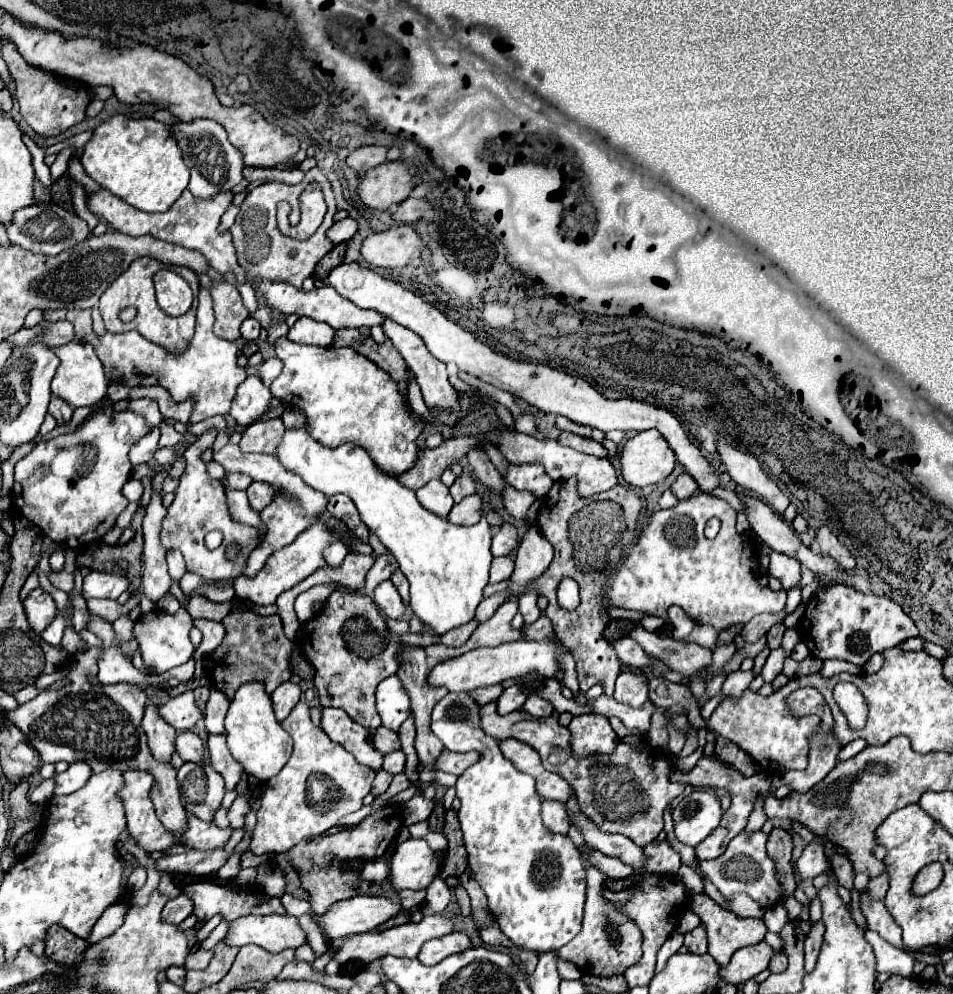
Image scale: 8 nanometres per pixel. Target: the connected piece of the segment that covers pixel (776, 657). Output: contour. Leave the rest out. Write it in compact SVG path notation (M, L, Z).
M783 648L771 650L771 654L769 654L769 658L767 658L767 662L765 662L763 670L761 670L761 676L763 676L765 682L773 682L781 674L785 658L787 658L787 652Z

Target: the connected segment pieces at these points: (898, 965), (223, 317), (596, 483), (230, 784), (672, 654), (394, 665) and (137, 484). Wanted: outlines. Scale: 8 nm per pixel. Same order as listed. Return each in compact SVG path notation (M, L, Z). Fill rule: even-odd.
M867 930L865 940L871 944L875 958L877 958L877 970L887 974L899 974L903 978L913 976L913 964L915 956L909 950L901 950L889 942L885 942L877 932Z
M215 282L211 298L215 306L215 334L225 340L237 340L241 336L239 326L249 316L239 292L227 282Z
M503 432L499 434L499 450L501 454L511 462L511 464L541 464L545 468L545 472L555 482L557 480L569 480L569 478L577 478L577 490L579 496L593 496L599 494L603 490L611 490L619 484L619 476L617 470L613 468L613 464L607 458L597 458L597 456L589 456L583 452L577 452L573 448L565 448L561 444L557 444L555 440L537 440L535 436L529 434L519 434L519 432Z
M209 734L207 750L209 750L209 758L211 758L213 768L225 778L227 790L235 788L235 784L243 776L243 766L231 756L231 752L225 744L225 734Z
M635 626L629 636L639 642L645 652L661 658L663 662L669 662L671 670L683 672L685 676L691 676L711 666L712 650L695 642L665 638L655 632L647 632L641 626Z
M335 588L331 592L331 596L325 600L323 608L307 624L301 626L301 630L295 638L295 644L299 646L301 654L317 670L315 672L315 688L317 688L319 702L321 702L323 708L325 706L341 708L349 716L353 716L355 722L359 722L365 728L375 730L375 728L381 726L381 718L377 716L373 694L375 694L375 688L381 680L385 680L391 674L397 674L401 640L387 628L383 612L379 610L379 606L367 594ZM351 616L365 616L375 630L385 632L385 650L381 654L365 660L365 658L359 658L359 656L347 652L345 642L341 638L341 628L343 628L343 622Z
M129 480L125 486L123 486L123 496L129 500L129 502L139 502L141 496L143 496L143 484L141 480Z

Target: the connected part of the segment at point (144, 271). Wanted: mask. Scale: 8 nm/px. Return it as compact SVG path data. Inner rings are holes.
M137 258L131 262L131 266L103 292L103 296L99 298L99 310L101 310L101 316L103 316L103 322L105 322L105 328L109 332L129 332L129 330L137 330L143 338L147 338L149 342L165 348L167 352L171 354L181 354L191 338L193 338L193 332L195 332L195 316L197 316L197 300L193 302L193 306L189 308L187 314L183 316L169 316L165 314L159 306L157 306L157 300L155 300L155 288L153 288L153 276L157 270L161 268L171 268L173 272L177 272L179 276L183 276L187 280L187 284L191 286L193 290L193 296L197 296L197 290L199 290L199 282L195 284L195 272L191 272L189 268L181 268L181 266L165 266L157 260L151 260L151 258ZM125 306L135 306L137 308L137 316L133 322L129 324L121 324L117 314L121 308Z

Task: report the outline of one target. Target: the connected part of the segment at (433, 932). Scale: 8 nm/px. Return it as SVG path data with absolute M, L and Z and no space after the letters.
M433 914L433 916L425 916L421 922L407 922L401 926L393 926L385 932L367 932L367 934L357 934L357 936L349 936L345 938L341 944L337 944L337 952L335 952L335 960L339 964L345 964L349 960L357 960L357 962L373 962L377 958L383 958L387 954L391 956L401 956L401 958L417 958L421 946L427 940L433 938L441 938L445 934L453 932L453 922L441 914Z

